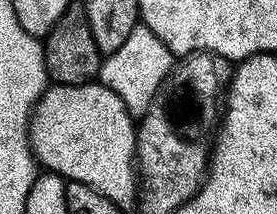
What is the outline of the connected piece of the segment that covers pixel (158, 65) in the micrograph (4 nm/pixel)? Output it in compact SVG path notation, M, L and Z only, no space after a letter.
M138 23L134 31L130 31L130 36L122 43L122 47L101 60L98 81L110 91L114 91L114 95L122 99L133 118L139 119L148 110L150 103L154 103L154 95L158 95L173 64L174 54L170 47L166 47L166 43L162 43L162 39L158 39L158 35L150 31L150 27Z

